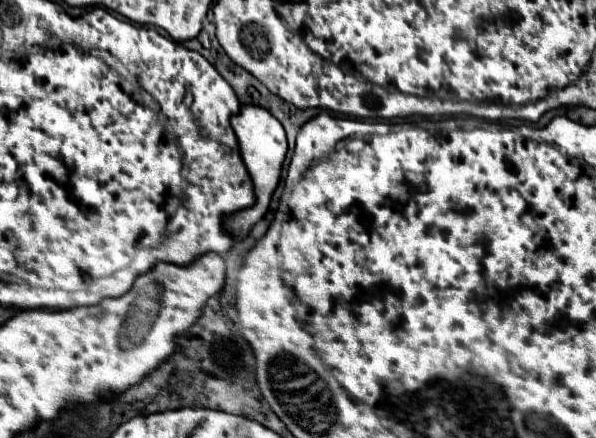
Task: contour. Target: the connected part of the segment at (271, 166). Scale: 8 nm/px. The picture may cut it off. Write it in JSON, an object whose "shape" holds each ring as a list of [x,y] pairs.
{"shape":[[[241,107],[239,115],[231,117],[231,125],[239,139],[241,157],[253,177],[255,195],[259,195],[259,203],[255,203],[255,207],[251,207],[251,211],[239,211],[239,215],[231,215],[231,219],[225,219],[227,231],[235,231],[235,235],[239,235],[239,239],[241,239],[243,235],[249,233],[251,225],[257,223],[265,215],[265,211],[269,207],[269,199],[281,177],[281,165],[283,165],[283,159],[287,153],[287,139],[283,135],[283,127],[279,127],[279,121],[273,115],[267,115],[267,111],[263,111],[259,107]]]}

